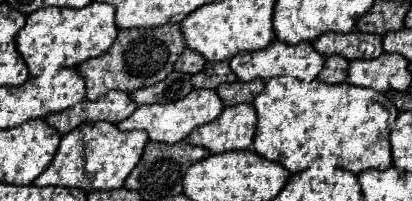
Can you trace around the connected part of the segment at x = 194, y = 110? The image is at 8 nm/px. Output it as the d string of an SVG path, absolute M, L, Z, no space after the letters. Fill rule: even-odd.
M192 90L186 98L176 100L176 102L138 106L138 110L130 118L120 122L118 128L124 130L124 132L128 132L128 130L146 130L150 140L176 144L176 142L184 140L194 128L198 128L198 126L202 126L210 120L216 120L216 116L220 116L222 110L224 110L224 104L222 104L220 96L216 94L216 90Z

